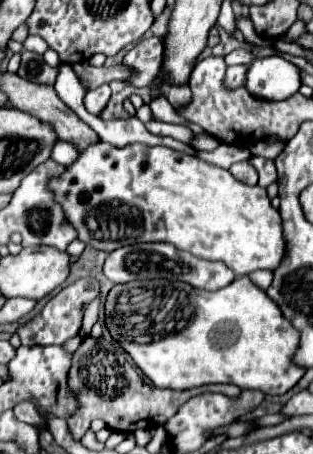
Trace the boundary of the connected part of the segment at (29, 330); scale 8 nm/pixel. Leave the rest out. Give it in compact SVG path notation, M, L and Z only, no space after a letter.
M79 278L71 286L63 288L59 294L55 294L43 306L43 310L35 318L31 318L29 322L25 322L17 328L21 344L25 344L25 346L49 346L49 344L65 344L69 338L75 338L81 330L85 308L97 296L99 296L99 282L95 278Z

